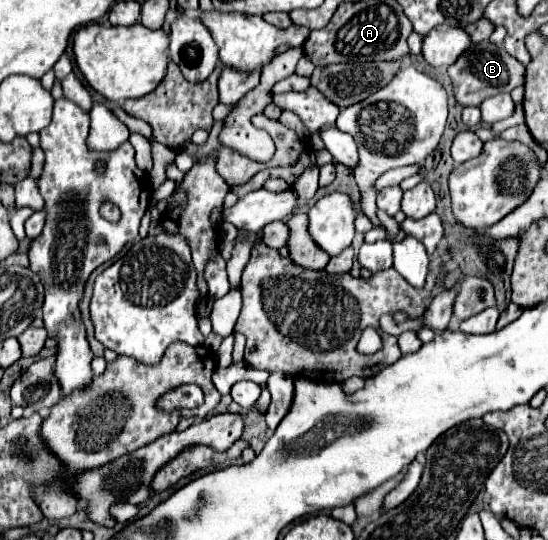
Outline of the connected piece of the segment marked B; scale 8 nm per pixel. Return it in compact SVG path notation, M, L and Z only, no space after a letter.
M490 41L470 45L470 49L448 69L448 75L452 79L454 97L460 105L480 105L492 95L510 93L514 87L524 85L524 67L512 55L508 55L498 45L492 45Z

